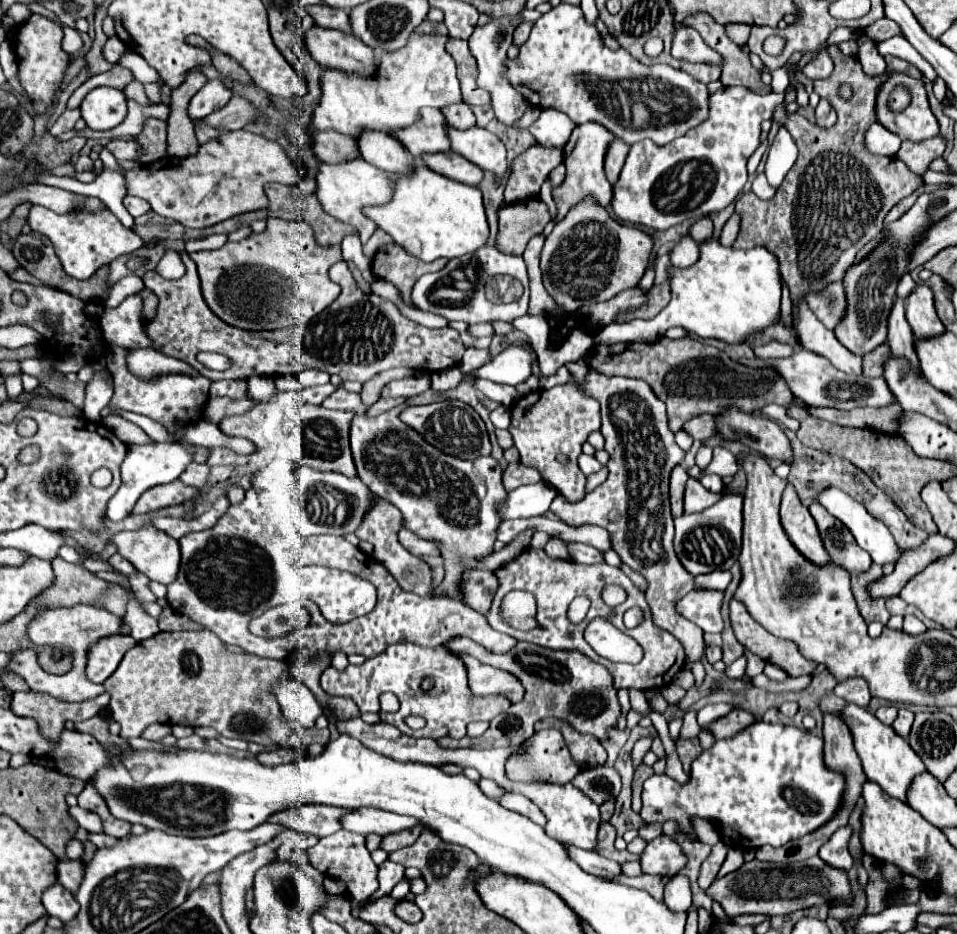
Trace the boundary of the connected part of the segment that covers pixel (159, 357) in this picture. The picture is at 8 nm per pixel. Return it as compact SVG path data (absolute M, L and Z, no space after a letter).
M138 348L138 350L132 350L128 354L128 368L140 376L140 378L154 378L154 376L160 376L160 374L192 374L192 376L198 376L196 370L192 370L192 366L188 366L186 362L180 362L178 358L172 358L172 356L166 356L162 352L156 352L152 348Z

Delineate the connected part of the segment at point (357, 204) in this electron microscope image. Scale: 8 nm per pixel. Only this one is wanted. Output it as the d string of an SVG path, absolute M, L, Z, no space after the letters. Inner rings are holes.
M356 158L352 162L338 162L338 164L320 162L318 172L316 172L316 196L324 212L338 218L340 222L354 226L360 232L362 242L366 244L366 240L374 234L376 226L372 226L372 222L368 222L368 218L360 214L360 210L364 206L388 202L388 198L392 196L392 180L390 180L390 174L386 174L384 170L378 170L376 166L368 164L362 158Z

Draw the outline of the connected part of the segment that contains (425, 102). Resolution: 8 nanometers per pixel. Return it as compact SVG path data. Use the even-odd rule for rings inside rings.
M410 34L408 44L400 50L394 52L380 52L380 64L374 74L360 76L360 74L350 74L344 70L334 70L334 68L322 68L320 74L320 102L314 108L312 114L312 124L318 130L340 130L340 134L350 134L356 136L364 128L374 128L392 134L392 130L398 130L400 126L408 126L418 118L418 110L422 106L448 106L448 102L458 102L462 100L460 96L460 82L456 76L456 64L452 56L446 52L446 42L450 36L442 34Z

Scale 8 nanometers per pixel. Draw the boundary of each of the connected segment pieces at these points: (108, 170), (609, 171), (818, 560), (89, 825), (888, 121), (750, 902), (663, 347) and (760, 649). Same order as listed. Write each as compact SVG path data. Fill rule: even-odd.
M102 148L100 160L104 162L104 172L98 174L96 180L90 182L90 184L82 184L74 178L60 178L60 176L46 174L46 172L40 172L36 182L56 186L56 188L64 188L64 190L70 190L70 192L76 192L76 194L100 198L112 210L112 214L122 222L122 218L124 218L122 198L126 196L124 176L120 174L120 166L116 164L116 158L108 150Z
M612 140L608 150L606 150L606 158L604 158L604 168L606 168L606 178L614 184L616 178L620 176L620 170L624 166L624 160L628 156L630 146L626 142L620 140Z
M786 486L784 496L782 496L780 524L782 524L784 532L788 534L788 540L794 544L794 548L802 556L806 556L808 562L812 562L816 566L826 566L832 562L832 558L828 556L828 552L822 544L814 518L810 516L808 508L804 508L800 504L792 486Z
M70 806L68 814L76 820L76 824L80 828L84 828L88 832L102 832L100 830L100 818L96 814L92 814L92 812L88 812L88 810L80 808L80 806Z
M890 72L888 78L880 84L878 96L876 96L876 120L890 132L894 132L896 136L900 136L902 140L914 140L914 142L922 142L928 140L932 136L938 134L940 126L936 116L930 110L928 104L928 96L926 96L926 88L922 80L910 78L906 74L898 74L898 72ZM902 82L910 88L912 92L912 102L906 110L894 114L888 110L888 96L892 92L892 88Z
M818 856L798 862L796 866L774 866L770 862L752 860L742 864L736 872L730 872L722 878L716 878L706 894L716 900L728 918L742 914L762 914L776 916L802 910L814 904L830 904L834 900L850 900L848 874L826 866Z
M684 336L678 340L670 340L670 338L660 338L652 344L646 342L620 342L620 344L600 344L594 346L590 352L590 362L588 366L592 370L600 370L600 374L606 376L630 376L630 378L644 378L650 388L654 390L654 394L666 404L668 408L668 426L670 430L676 434L682 424L688 418L694 418L696 414L714 414L718 410L722 410L728 404L734 404L738 408L742 408L744 412L758 412L762 406L776 402L780 406L792 406L794 404L794 394L792 390L788 390L786 380L774 370L774 368L750 368L744 366L736 360L732 360L726 352L710 346L710 344L702 344L698 338L692 336Z
M738 600L730 602L730 620L732 620L732 628L740 644L744 644L750 652L758 654L762 660L784 668L790 676L812 674L812 670L816 668L816 662L804 660L804 656L798 654L798 646L794 642L776 638L774 634L764 630L748 614L742 602Z

